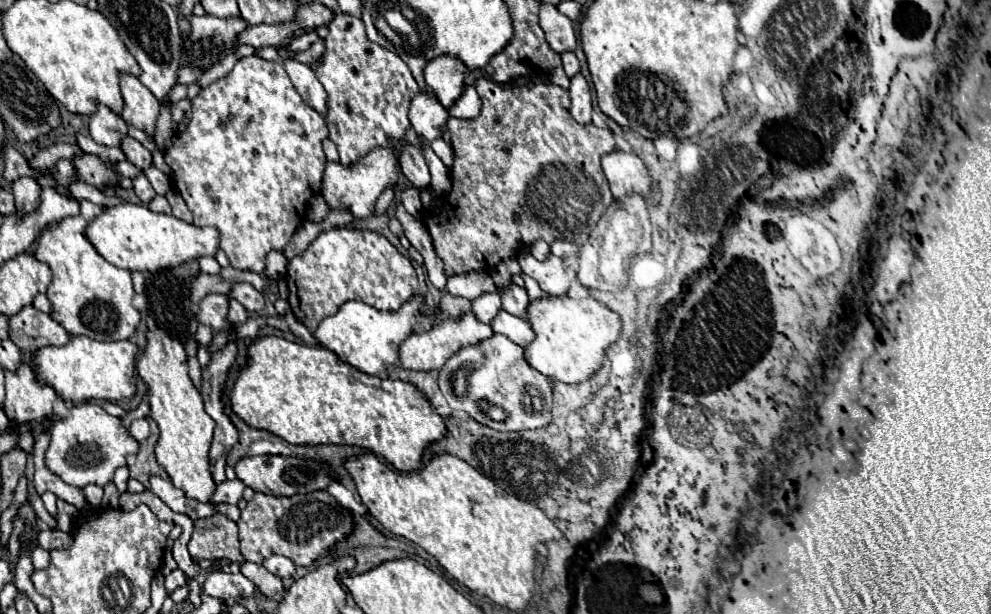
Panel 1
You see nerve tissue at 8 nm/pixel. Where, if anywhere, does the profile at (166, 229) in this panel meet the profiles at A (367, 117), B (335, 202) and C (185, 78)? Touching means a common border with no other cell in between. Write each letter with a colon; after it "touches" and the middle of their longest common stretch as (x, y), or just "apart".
A: apart
B: apart
C: apart

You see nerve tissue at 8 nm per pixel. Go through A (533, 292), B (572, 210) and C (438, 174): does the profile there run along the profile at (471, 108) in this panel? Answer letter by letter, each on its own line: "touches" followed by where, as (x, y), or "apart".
A: apart
B: touches (480, 106)
C: apart

